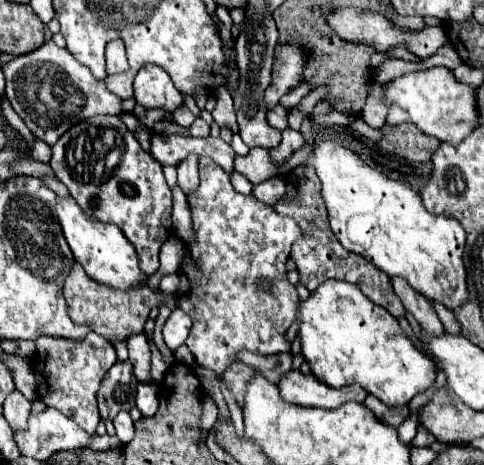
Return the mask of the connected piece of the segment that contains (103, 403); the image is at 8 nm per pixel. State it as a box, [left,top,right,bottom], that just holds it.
[96,362,136,420]

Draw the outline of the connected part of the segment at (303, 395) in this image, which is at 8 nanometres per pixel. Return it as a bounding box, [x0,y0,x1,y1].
[278,370,366,408]

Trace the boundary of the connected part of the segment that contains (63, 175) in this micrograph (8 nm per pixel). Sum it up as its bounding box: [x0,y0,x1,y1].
[50,116,172,274]

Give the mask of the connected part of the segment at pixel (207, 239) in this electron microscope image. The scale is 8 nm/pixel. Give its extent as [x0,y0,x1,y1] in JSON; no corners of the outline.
[178,158,300,374]

